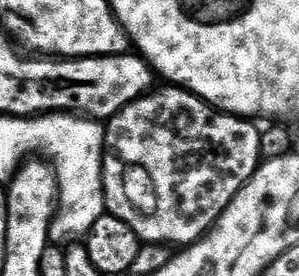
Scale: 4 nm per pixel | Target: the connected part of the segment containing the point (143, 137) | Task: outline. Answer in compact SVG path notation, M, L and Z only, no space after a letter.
M156 87L146 96L138 96L106 121L103 146L106 211L121 218L142 243L190 246L206 236L229 202L242 190L243 184L249 182L258 170L261 163L260 129L254 128L250 119L220 112L185 88L162 87Z

